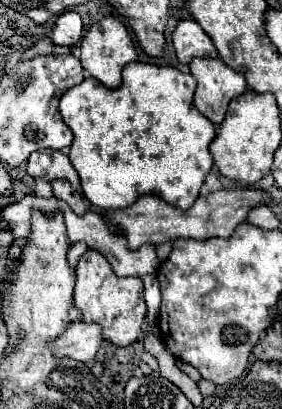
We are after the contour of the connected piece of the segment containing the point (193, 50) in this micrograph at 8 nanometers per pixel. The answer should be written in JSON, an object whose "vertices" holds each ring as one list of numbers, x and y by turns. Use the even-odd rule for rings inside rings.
{"vertices":[[195,19,181,21,175,27,171,39,173,39,177,59,185,65,193,57,217,57,217,49,211,37,201,29,201,25]]}

